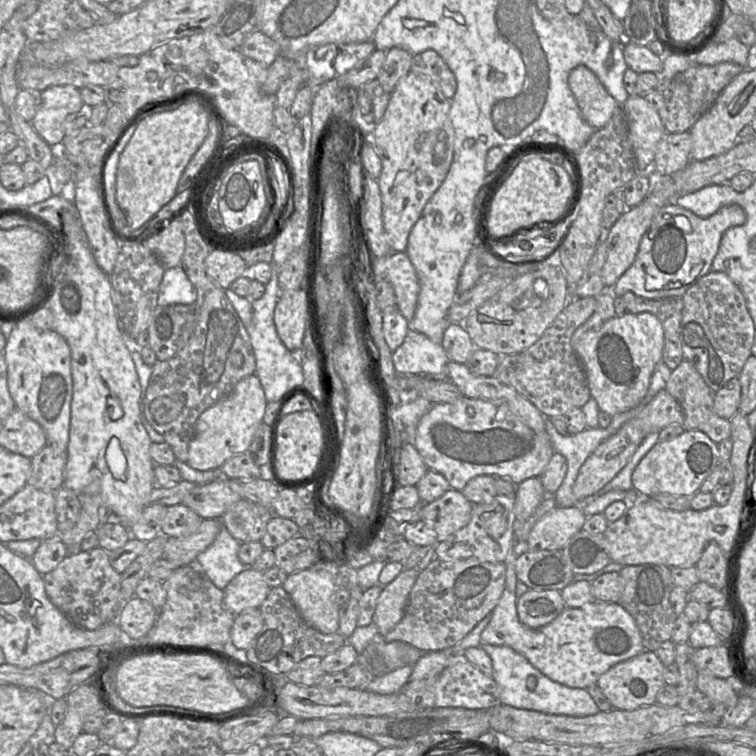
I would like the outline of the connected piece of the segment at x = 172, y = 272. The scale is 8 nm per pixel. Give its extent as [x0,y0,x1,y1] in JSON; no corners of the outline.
[158,266,197,306]

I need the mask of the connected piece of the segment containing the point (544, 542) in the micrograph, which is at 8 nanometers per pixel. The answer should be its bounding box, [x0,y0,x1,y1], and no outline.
[528,507,586,551]

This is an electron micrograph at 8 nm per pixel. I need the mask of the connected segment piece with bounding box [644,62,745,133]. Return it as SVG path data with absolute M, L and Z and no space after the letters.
M721 62L713 66L693 63L671 80L674 93L670 100L665 100L658 91L649 92L644 98L658 112L667 133L687 132L713 105L722 90L744 70L744 67L733 62Z

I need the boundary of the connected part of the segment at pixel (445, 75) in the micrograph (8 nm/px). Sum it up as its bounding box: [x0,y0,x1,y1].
[410,50,457,100]

